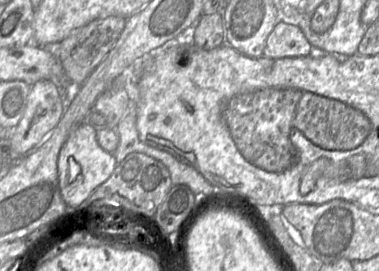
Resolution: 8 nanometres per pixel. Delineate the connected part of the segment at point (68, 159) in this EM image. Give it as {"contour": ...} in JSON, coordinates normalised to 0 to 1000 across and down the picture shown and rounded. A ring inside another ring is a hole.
{"contour":[[[219,450],[187,487],[158,554],[150,594],[156,697],[185,771],[216,764],[245,705],[282,668],[306,620],[301,572],[264,542],[253,487],[245,461]]]}

